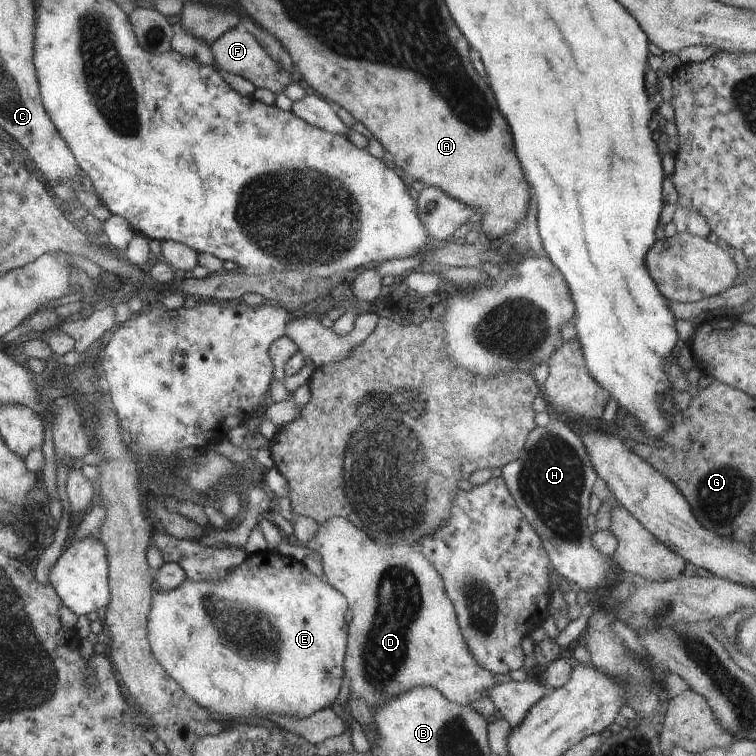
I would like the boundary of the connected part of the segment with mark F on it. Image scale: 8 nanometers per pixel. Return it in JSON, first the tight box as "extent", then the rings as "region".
{"extent":[209,27,298,93],"region":[[[241,27],[226,31],[209,46],[209,49],[218,69],[241,76],[249,80],[256,88],[266,88],[270,92],[280,93],[298,78],[295,71],[285,71],[273,58],[270,58],[270,55],[258,44],[258,41]]]}

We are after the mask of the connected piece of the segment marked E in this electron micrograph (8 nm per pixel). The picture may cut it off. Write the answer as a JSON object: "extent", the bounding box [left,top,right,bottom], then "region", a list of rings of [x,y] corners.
{"extent":[147,551,349,719],"region":[[[272,551],[248,554],[241,565],[217,581],[191,581],[186,579],[182,585],[171,591],[152,591],[151,607],[147,619],[147,637],[154,658],[162,668],[194,699],[203,709],[210,708],[218,714],[234,718],[242,716],[253,718],[259,715],[290,715],[297,719],[308,718],[319,710],[332,707],[338,698],[342,678],[345,675],[343,662],[347,647],[347,624],[344,614],[349,606],[342,593],[333,589],[323,579],[306,569],[304,562]]]}

